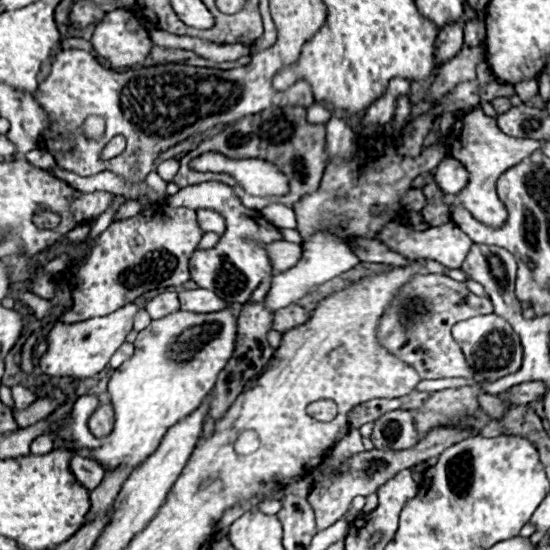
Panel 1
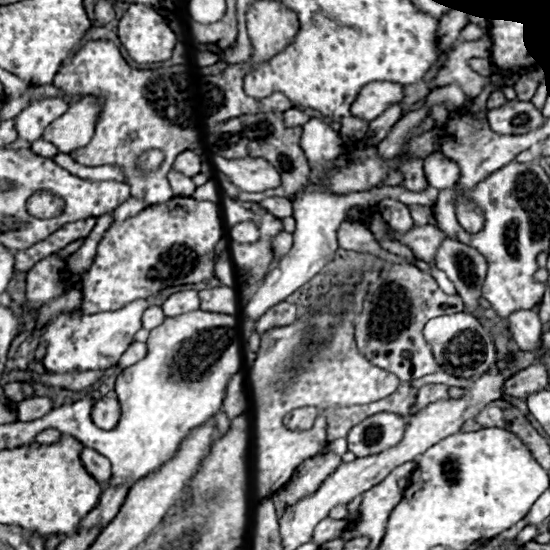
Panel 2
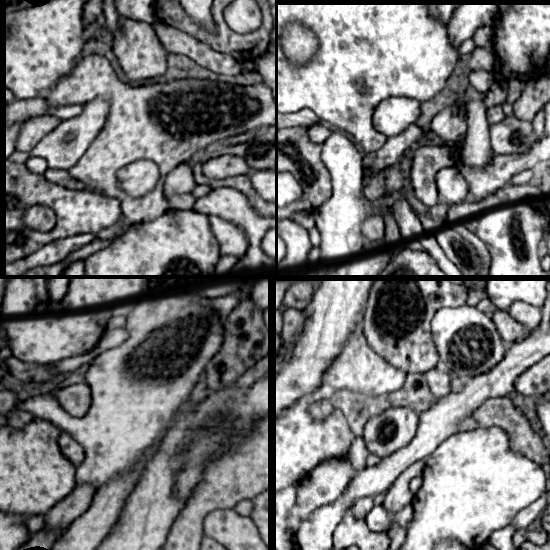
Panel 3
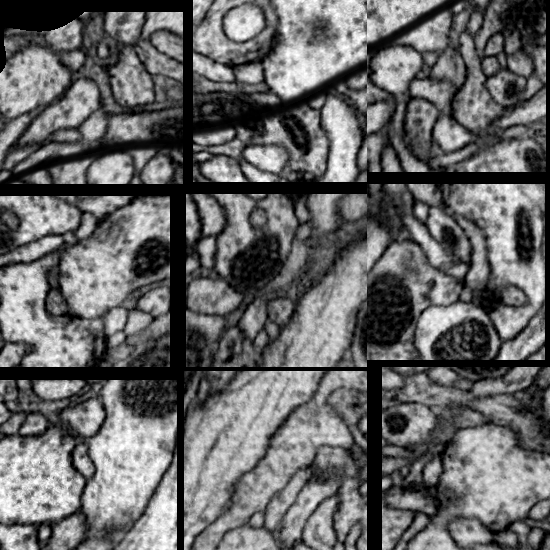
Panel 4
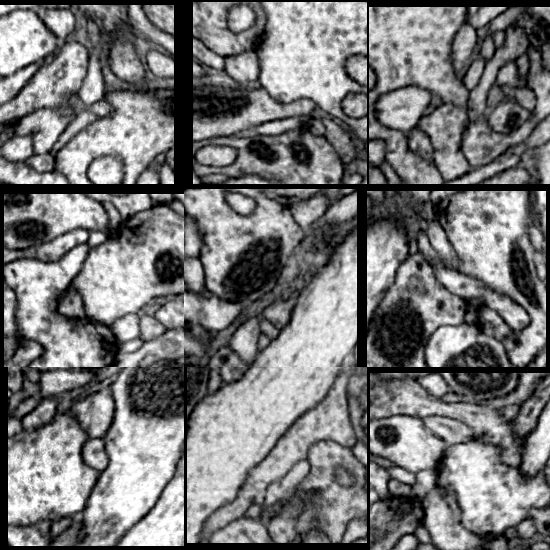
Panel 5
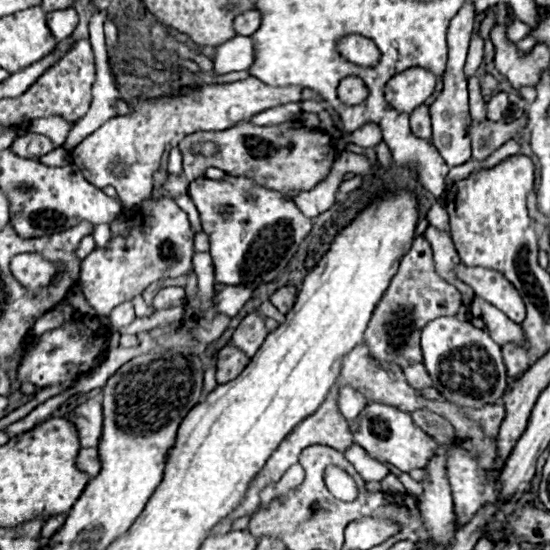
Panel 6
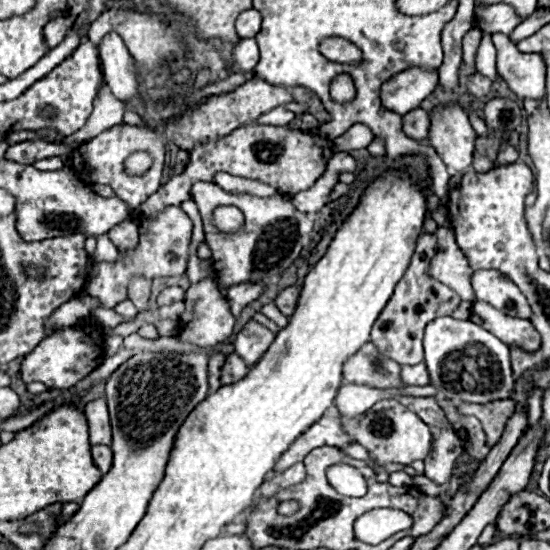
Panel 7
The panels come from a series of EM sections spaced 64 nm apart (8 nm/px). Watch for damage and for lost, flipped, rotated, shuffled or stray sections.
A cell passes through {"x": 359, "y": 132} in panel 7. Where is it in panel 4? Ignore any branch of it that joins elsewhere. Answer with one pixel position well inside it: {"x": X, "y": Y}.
{"x": 373, "y": 118}

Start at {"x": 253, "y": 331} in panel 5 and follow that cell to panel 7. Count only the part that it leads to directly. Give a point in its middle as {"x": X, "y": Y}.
{"x": 252, "y": 344}

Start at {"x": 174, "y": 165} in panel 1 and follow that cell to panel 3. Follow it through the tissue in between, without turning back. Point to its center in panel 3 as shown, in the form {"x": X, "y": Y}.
{"x": 182, "y": 181}

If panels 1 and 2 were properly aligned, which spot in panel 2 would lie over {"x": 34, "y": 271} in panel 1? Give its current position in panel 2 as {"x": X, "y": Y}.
{"x": 31, "y": 265}

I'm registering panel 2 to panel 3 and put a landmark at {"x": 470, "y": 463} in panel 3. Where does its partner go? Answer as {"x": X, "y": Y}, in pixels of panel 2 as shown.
{"x": 467, "y": 465}

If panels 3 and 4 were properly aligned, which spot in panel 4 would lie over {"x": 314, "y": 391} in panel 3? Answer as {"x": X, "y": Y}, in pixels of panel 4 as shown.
{"x": 303, "y": 398}

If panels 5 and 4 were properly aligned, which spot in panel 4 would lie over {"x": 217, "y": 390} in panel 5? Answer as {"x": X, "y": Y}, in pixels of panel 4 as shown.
{"x": 209, "y": 389}

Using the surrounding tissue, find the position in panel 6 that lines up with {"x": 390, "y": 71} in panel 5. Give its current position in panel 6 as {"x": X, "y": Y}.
{"x": 397, "y": 53}

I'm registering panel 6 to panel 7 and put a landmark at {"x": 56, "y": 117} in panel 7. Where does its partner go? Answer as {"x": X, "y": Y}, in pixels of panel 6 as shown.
{"x": 58, "y": 112}

